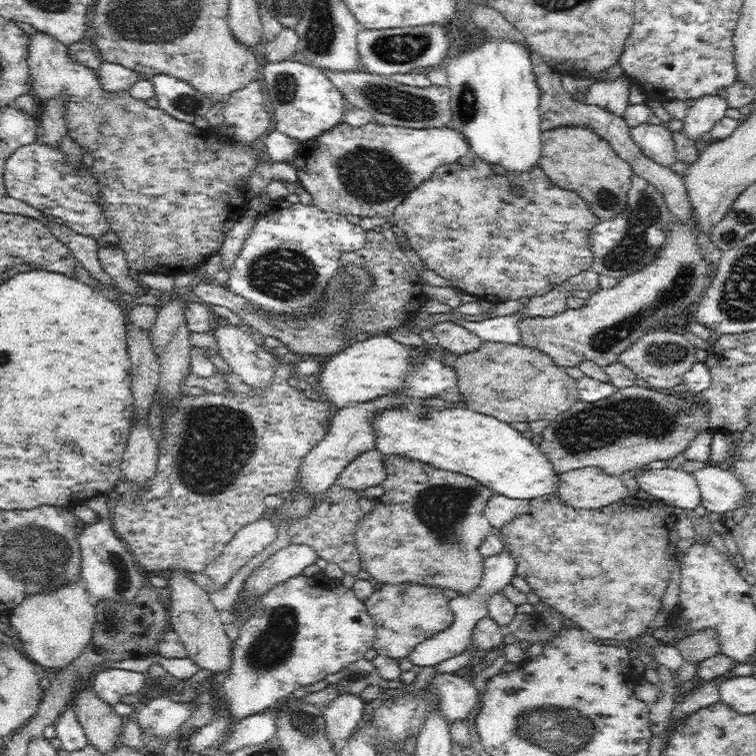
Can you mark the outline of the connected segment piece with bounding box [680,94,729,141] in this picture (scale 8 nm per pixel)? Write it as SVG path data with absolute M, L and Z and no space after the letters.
M717 94L702 96L690 103L680 131L690 140L700 140L704 132L710 132L718 120L724 118L725 110L728 108L727 100Z

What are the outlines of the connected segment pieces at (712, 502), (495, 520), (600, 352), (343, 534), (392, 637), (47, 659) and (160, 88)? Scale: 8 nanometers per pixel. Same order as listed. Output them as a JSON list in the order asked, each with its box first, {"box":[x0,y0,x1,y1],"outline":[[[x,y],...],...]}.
[{"box":[692,465,748,515],"outline":[[[706,465],[692,473],[701,491],[700,507],[708,514],[726,515],[748,502],[747,488],[728,467]]]},{"box":[484,493,530,529],"outline":[[[494,493],[486,504],[484,515],[491,526],[499,529],[515,519],[516,516],[522,516],[524,512],[528,512],[528,508],[530,508],[528,499],[510,499],[507,496]]]},{"box":[517,218,712,368],"outline":[[[673,218],[667,229],[666,243],[660,247],[654,260],[640,270],[620,277],[616,286],[590,292],[583,307],[566,307],[551,317],[520,319],[517,327],[521,345],[545,352],[558,368],[578,367],[584,361],[592,361],[604,367],[616,361],[618,355],[634,344],[643,333],[658,328],[664,318],[699,302],[712,270],[700,251],[697,229],[676,218]]]},{"box":[287,482,365,576],"outline":[[[336,482],[322,498],[314,502],[310,514],[301,519],[294,519],[289,524],[287,535],[294,544],[307,544],[318,553],[319,558],[324,558],[328,563],[335,562],[342,571],[355,576],[362,567],[360,567],[360,555],[356,550],[354,531],[365,515],[358,506],[359,499],[354,491]]]},{"box":[364,583,455,659],"outline":[[[384,583],[379,590],[375,590],[371,596],[364,602],[367,606],[368,612],[375,622],[376,636],[373,640],[372,648],[376,650],[377,654],[381,654],[393,659],[405,658],[409,652],[420,641],[430,638],[437,632],[443,631],[452,624],[455,614],[449,607],[449,599],[444,595],[444,588],[434,587],[411,583]]]},{"box":[8,578,95,668],"outline":[[[81,578],[76,583],[56,588],[52,592],[32,594],[8,614],[11,626],[17,632],[20,651],[43,667],[64,668],[90,644],[95,608],[88,600],[86,585]]]},{"box":[148,74,213,123],"outline":[[[169,74],[151,75],[148,79],[154,87],[158,106],[176,120],[197,123],[213,106],[212,101],[200,95],[185,80]]]}]

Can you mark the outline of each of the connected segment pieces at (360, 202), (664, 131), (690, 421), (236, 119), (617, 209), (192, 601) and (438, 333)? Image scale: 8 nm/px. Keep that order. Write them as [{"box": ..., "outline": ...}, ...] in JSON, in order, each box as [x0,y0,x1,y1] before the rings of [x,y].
[{"box":[293,122,471,217],"outline":[[[346,122],[323,132],[318,138],[301,141],[293,163],[296,166],[298,184],[310,193],[312,205],[339,215],[389,217],[411,190],[428,180],[443,164],[456,162],[461,156],[471,155],[468,141],[456,129],[417,129],[369,122],[363,126],[350,126]]]},{"box":[630,123,676,167],"outline":[[[642,123],[630,128],[632,139],[641,151],[660,166],[671,167],[676,161],[676,146],[667,124]]]},{"box":[536,384,711,476],"outline":[[[636,384],[616,389],[608,398],[586,402],[578,401],[556,415],[543,433],[536,439],[540,451],[548,458],[554,471],[560,476],[580,468],[594,467],[607,474],[623,476],[625,472],[642,468],[644,465],[676,458],[702,433],[711,431],[708,426],[708,405],[696,403],[685,394],[664,394],[659,389],[640,387]]]},{"box":[222,79,270,144],"outline":[[[261,79],[251,81],[244,89],[235,91],[222,109],[225,118],[224,123],[234,128],[234,137],[243,144],[256,142],[270,128],[270,114],[268,108],[266,108],[266,102],[264,102],[266,98],[264,84]]]},{"box":[538,126,632,221],"outline":[[[560,126],[543,131],[541,137],[538,165],[556,186],[579,194],[600,221],[612,220],[626,208],[632,167],[595,130],[587,126]]]},{"box":[168,570,233,673],"outline":[[[174,570],[168,572],[168,596],[171,598],[171,608],[168,612],[168,627],[172,628],[183,646],[187,650],[187,657],[191,658],[199,668],[213,673],[226,672],[231,665],[233,643],[224,631],[224,623],[220,614],[210,603],[208,592],[196,585],[185,574],[186,571]]]},{"box":[432,321,482,357],"outline":[[[454,321],[438,323],[432,327],[432,332],[436,344],[458,357],[478,350],[482,344],[482,341],[475,334],[468,332],[462,325]]]}]

